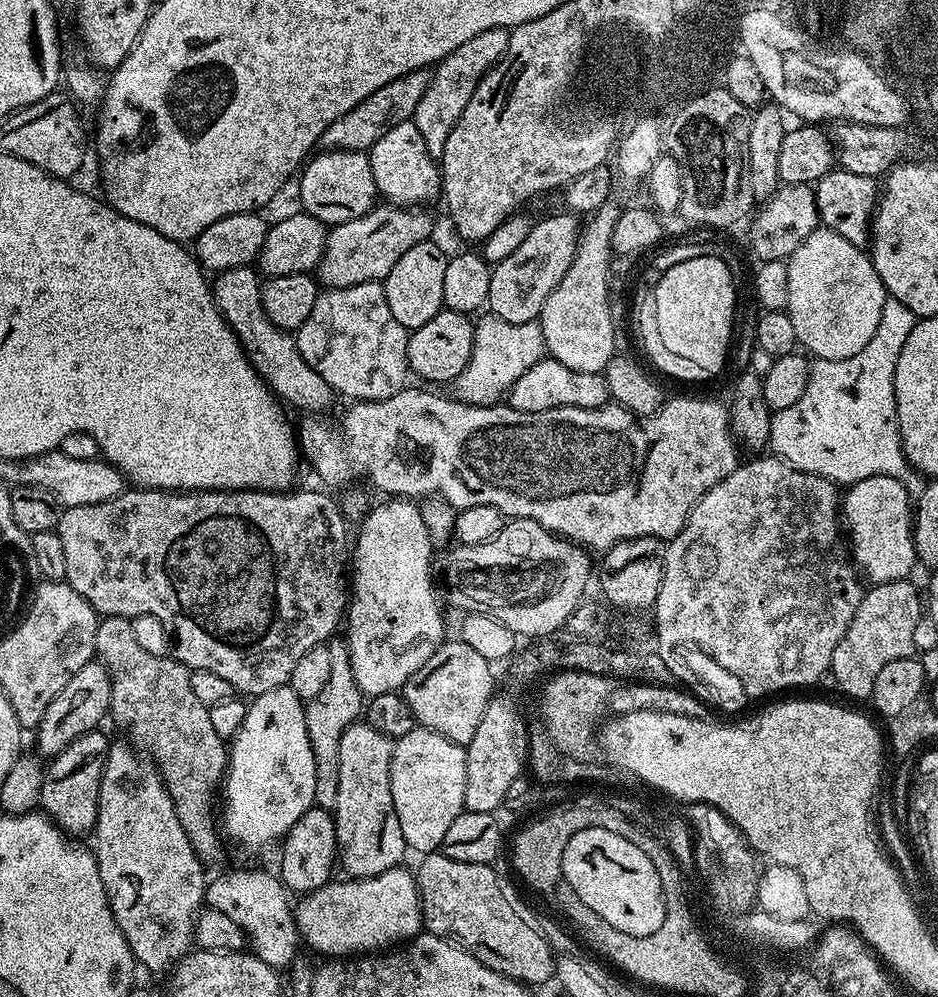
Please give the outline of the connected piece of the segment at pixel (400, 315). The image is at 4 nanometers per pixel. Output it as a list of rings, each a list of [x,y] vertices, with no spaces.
[[[426,239],[418,242],[418,246],[406,250],[406,254],[398,258],[394,270],[390,270],[390,274],[382,281],[386,303],[390,305],[394,318],[398,318],[398,322],[402,322],[402,326],[409,330],[430,322],[430,318],[434,318],[434,314],[444,308],[442,286],[449,253],[443,252],[438,245],[432,243],[431,239]]]

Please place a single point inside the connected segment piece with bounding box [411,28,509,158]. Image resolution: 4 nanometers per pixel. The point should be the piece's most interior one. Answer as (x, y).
(454, 79)

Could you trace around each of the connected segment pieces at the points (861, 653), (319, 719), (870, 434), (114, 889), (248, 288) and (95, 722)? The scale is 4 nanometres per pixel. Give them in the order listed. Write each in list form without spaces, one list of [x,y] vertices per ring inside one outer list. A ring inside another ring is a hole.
[[[905,578],[903,580],[895,580],[894,582],[882,582],[881,584],[872,584],[867,589],[862,598],[862,602],[858,606],[858,610],[854,610],[854,618],[850,618],[850,626],[846,630],[846,634],[842,638],[842,642],[838,642],[838,646],[834,646],[834,658],[832,659],[832,666],[830,669],[830,676],[836,679],[836,684],[848,696],[853,696],[856,700],[867,701],[871,697],[874,690],[874,681],[878,679],[878,673],[890,662],[898,662],[898,658],[906,658],[913,655],[917,650],[916,648],[916,627],[920,624],[920,616],[922,620],[922,592],[911,584],[911,579]]]
[[[336,638],[328,644],[330,650],[330,682],[326,682],[318,698],[307,701],[304,717],[306,718],[306,734],[310,734],[310,746],[314,750],[314,798],[315,807],[335,809],[332,796],[338,798],[338,746],[342,734],[351,724],[361,719],[366,708],[366,697],[360,691],[358,682],[354,682],[354,674],[348,657],[348,645],[343,639]]]
[[[889,298],[886,306],[882,306],[882,318],[878,321],[878,330],[874,330],[874,338],[870,338],[870,342],[866,342],[866,346],[862,346],[862,350],[858,350],[854,358],[813,359],[802,398],[798,398],[794,406],[773,415],[768,448],[790,466],[803,472],[818,474],[837,486],[857,484],[862,482],[862,478],[889,476],[902,482],[909,493],[919,493],[922,476],[909,464],[904,444],[900,441],[894,390],[898,354],[902,354],[902,346],[906,346],[906,338],[910,338],[910,330],[914,330],[917,319],[910,306],[902,306],[902,302]]]
[[[109,743],[90,847],[96,857],[108,905],[137,965],[143,971],[145,968],[148,972],[168,974],[193,947],[196,917],[200,915],[205,903],[205,865],[194,850],[190,838],[186,838],[182,822],[178,822],[176,807],[170,798],[168,787],[164,785],[164,779],[160,777],[160,771],[147,756],[137,751],[131,743],[128,744]]]
[[[251,267],[231,268],[225,272],[219,273],[211,285],[212,296],[216,299],[216,308],[224,315],[225,322],[231,326],[232,333],[240,340],[240,345],[248,353],[248,360],[257,368],[257,371],[264,380],[267,381],[268,387],[276,393],[277,397],[285,405],[297,404],[304,412],[316,412],[312,414],[324,414],[324,411],[332,404],[334,393],[331,386],[302,358],[302,354],[296,345],[296,337],[293,333],[283,332],[281,328],[276,328],[270,318],[266,318],[266,310],[262,310],[262,294],[260,293],[261,277],[255,271],[252,273]]]
[[[93,662],[82,666],[82,670],[78,670],[78,674],[74,674],[74,678],[66,682],[66,686],[62,686],[58,698],[54,698],[50,706],[46,706],[42,722],[34,729],[37,748],[35,751],[44,758],[57,756],[62,750],[66,750],[66,746],[70,746],[70,742],[74,742],[74,738],[99,729],[100,719],[109,715],[111,693],[112,679],[103,664]]]

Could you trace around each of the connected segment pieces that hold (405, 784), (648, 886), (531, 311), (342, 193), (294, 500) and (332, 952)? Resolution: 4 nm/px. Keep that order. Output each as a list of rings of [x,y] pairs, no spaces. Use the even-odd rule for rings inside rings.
[[[412,728],[410,734],[393,743],[390,794],[394,794],[394,810],[398,814],[398,826],[402,826],[405,845],[419,854],[435,853],[450,822],[465,811],[465,745],[450,742],[450,738],[429,728]]]
[[[590,828],[578,830],[578,834],[574,834],[566,843],[565,853],[562,854],[561,870],[563,883],[569,884],[574,894],[578,894],[578,898],[582,898],[582,902],[586,902],[586,906],[590,906],[594,914],[598,914],[598,918],[610,922],[610,926],[622,930],[622,934],[645,936],[654,934],[654,930],[662,926],[666,911],[664,887],[655,869],[656,864],[657,861],[641,845],[628,842],[626,838],[610,833],[609,830]]]
[[[567,215],[548,216],[545,220],[540,221],[537,219],[531,225],[527,237],[523,239],[522,246],[515,250],[514,254],[510,254],[508,258],[504,258],[492,268],[490,294],[488,295],[488,303],[486,305],[487,311],[491,315],[515,324],[530,322],[539,317],[546,298],[554,290],[554,286],[558,286],[558,282],[562,282],[566,270],[570,270],[570,262],[574,262],[576,245],[580,243],[581,221],[576,221],[579,219],[575,215]]]
[[[324,150],[319,154],[321,156],[313,155],[303,165],[298,176],[298,181],[300,180],[299,207],[303,211],[318,218],[325,226],[331,226],[350,222],[350,218],[362,218],[362,214],[377,207],[378,193],[367,152]]]
[[[140,488],[125,490],[119,496],[106,502],[94,502],[90,506],[64,508],[60,521],[54,531],[62,538],[62,550],[66,554],[66,574],[64,580],[101,617],[105,616],[153,616],[162,622],[174,643],[171,655],[189,670],[201,668],[210,670],[210,674],[219,674],[226,678],[230,686],[248,698],[266,694],[275,688],[283,688],[298,658],[314,646],[331,641],[337,635],[336,627],[341,627],[350,603],[350,532],[341,505],[336,504],[324,492],[262,492],[259,490],[205,490],[189,492],[187,490],[165,490],[162,488]]]
[[[397,866],[377,876],[365,880],[353,879],[352,884],[329,882],[318,890],[301,895],[300,905],[295,905],[294,913],[299,939],[309,944],[324,958],[355,958],[361,954],[376,954],[393,946],[403,945],[414,936],[421,935],[420,916],[422,917],[422,888],[407,872],[407,867]]]

